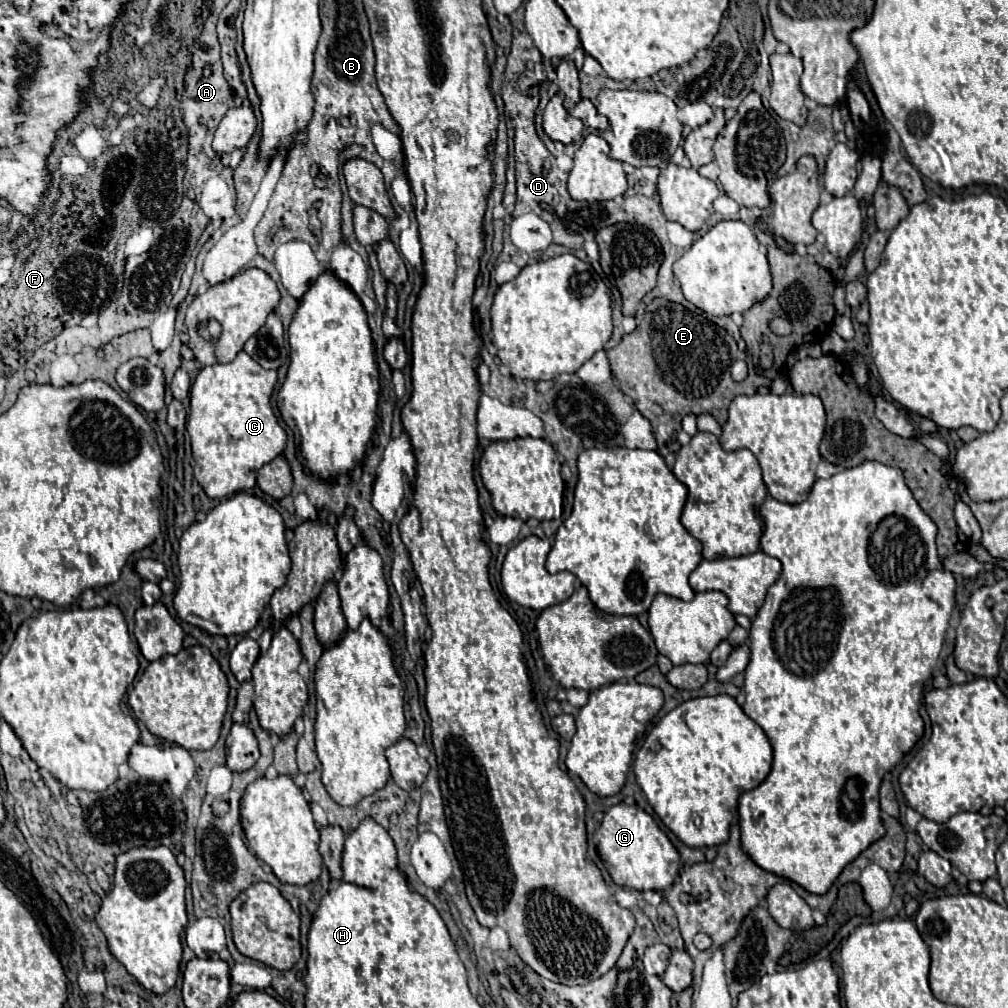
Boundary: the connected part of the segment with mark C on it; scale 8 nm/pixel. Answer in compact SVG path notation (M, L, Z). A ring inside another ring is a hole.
M271 313L267 317L267 323L245 343L243 351L231 361L231 363L217 363L211 367L203 367L191 387L191 413L187 421L187 433L191 437L191 449L195 459L195 479L211 499L223 499L241 491L247 491L255 487L257 471L273 461L277 455L283 453L287 433L279 425L277 417L271 409L271 393L277 383L277 371L267 369L279 369L287 361L287 345L285 345L285 333L281 319Z

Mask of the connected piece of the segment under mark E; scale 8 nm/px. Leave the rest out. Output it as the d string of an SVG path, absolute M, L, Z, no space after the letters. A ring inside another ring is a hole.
M661 297L647 305L639 327L633 333L623 335L621 343L607 351L607 357L621 391L627 393L641 415L651 421L659 447L677 439L681 419L689 413L711 413L723 425L733 397L753 395L757 387L765 383L765 377L755 373L753 363L749 363L749 377L745 383L733 381L731 365L739 359L735 339L725 329L709 323L705 313L693 313L683 305Z

